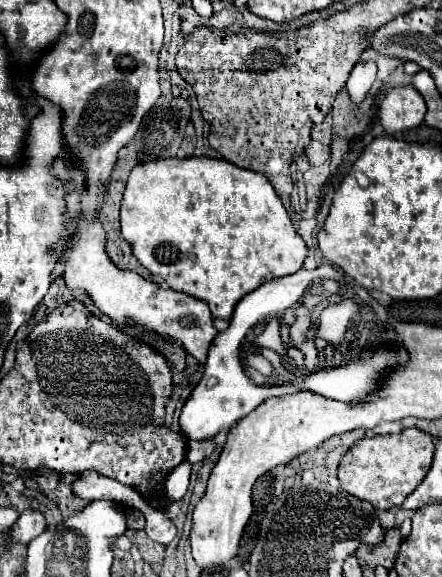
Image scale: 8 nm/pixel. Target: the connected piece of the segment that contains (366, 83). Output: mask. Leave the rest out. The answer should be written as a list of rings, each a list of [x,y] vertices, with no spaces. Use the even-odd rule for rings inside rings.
[[[358,61],[354,65],[354,69],[350,73],[350,79],[346,83],[346,89],[348,89],[354,103],[360,103],[366,97],[366,93],[370,91],[370,87],[376,79],[376,71],[378,71],[378,67],[376,67],[374,61],[366,61],[366,63]]]

